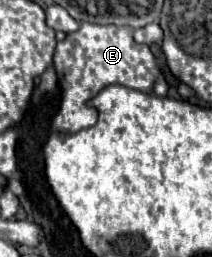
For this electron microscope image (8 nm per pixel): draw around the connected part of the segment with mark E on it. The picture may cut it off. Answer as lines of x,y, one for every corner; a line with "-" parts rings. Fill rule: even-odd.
82,22
76,32
66,34
66,40
58,42
54,54
54,70
60,86
60,108
50,120
50,132
76,134
80,128
88,128
98,120
96,108
88,102
108,84
122,84
150,94
160,70
156,58
146,44
138,44
132,38
130,26
100,26

